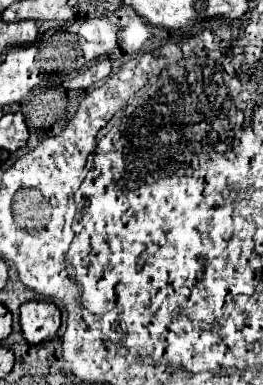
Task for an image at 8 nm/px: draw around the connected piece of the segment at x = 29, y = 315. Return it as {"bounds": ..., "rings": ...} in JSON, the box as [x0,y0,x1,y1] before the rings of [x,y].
{"bounds":[20,302,60,346],"rings":[[[26,302],[20,306],[20,330],[28,344],[38,346],[56,336],[60,310],[50,302]]]}

